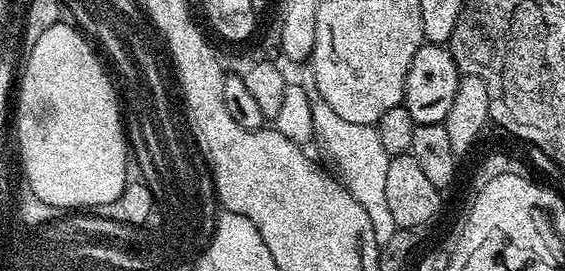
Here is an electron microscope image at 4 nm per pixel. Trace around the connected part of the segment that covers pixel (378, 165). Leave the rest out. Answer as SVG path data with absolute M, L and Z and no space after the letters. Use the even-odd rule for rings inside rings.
M310 66L303 68L304 70L298 77L298 83L304 88L308 102L310 102L313 137L338 168L337 173L341 183L369 215L370 224L374 228L376 244L378 246L385 244L397 230L386 199L386 179L391 156L383 149L375 125L349 122L346 118L339 117L327 105L326 98L323 98L322 94L319 93L312 68Z

